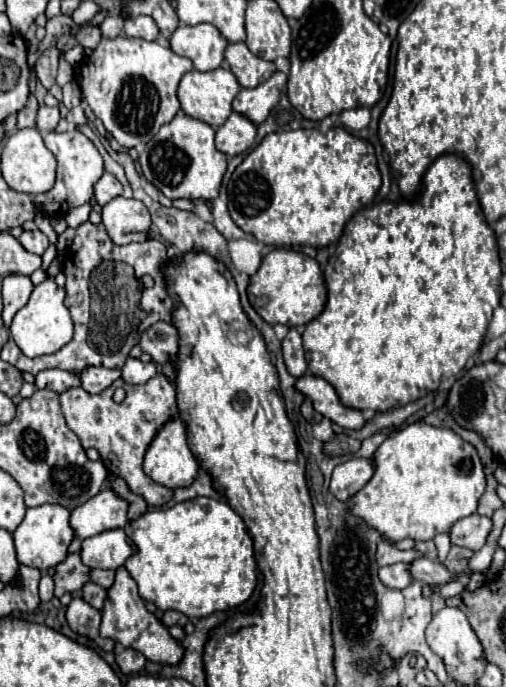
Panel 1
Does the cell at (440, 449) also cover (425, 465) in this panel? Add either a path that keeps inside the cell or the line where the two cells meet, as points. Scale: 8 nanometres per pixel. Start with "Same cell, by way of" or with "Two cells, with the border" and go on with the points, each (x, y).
Same cell, by way of (432, 456)

